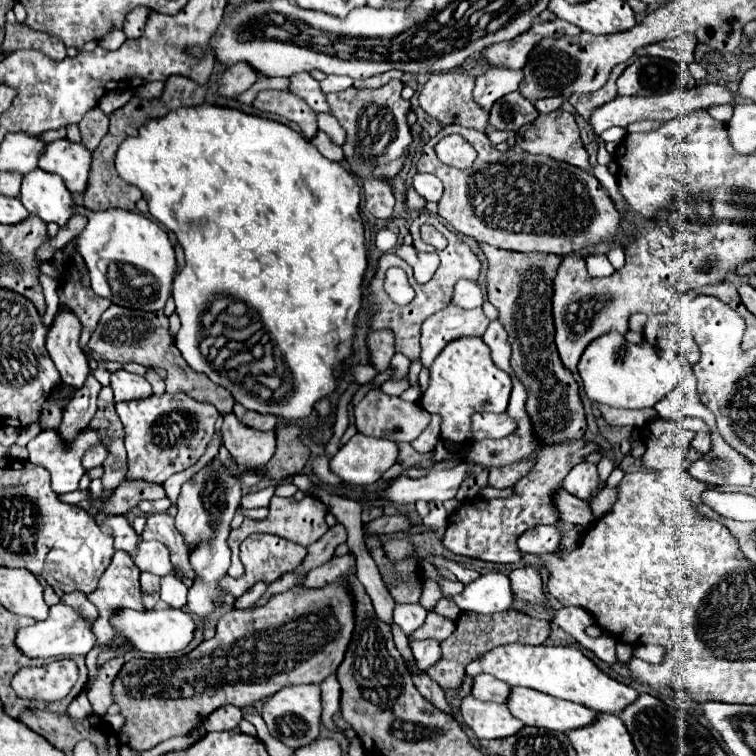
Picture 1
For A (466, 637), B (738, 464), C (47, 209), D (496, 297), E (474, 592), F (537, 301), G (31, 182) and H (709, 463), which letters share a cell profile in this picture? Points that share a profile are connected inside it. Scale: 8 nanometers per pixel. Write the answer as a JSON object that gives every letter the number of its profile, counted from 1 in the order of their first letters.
{"A":1,"B":2,"C":3,"D":4,"E":5,"F":4,"G":3,"H":2}

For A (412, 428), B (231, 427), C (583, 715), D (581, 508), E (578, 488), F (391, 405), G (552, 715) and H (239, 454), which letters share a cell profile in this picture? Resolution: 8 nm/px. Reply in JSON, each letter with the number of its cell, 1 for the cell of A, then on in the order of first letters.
{"A":1,"B":2,"C":3,"D":4,"E":5,"F":1,"G":3,"H":2}

